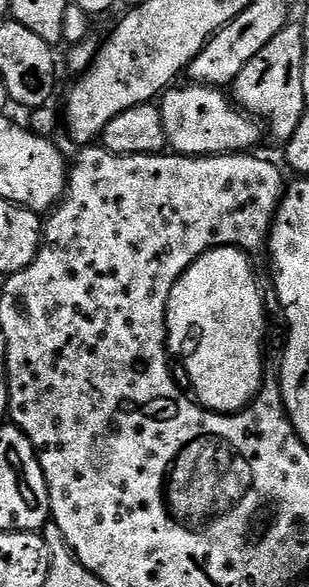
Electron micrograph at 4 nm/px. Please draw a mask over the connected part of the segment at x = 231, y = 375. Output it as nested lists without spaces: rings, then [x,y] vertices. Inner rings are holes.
[[[233,246],[209,249],[176,281],[168,299],[167,347],[183,361],[198,404],[214,413],[236,413],[245,408],[257,396],[264,377],[265,305],[251,261],[248,254]]]

